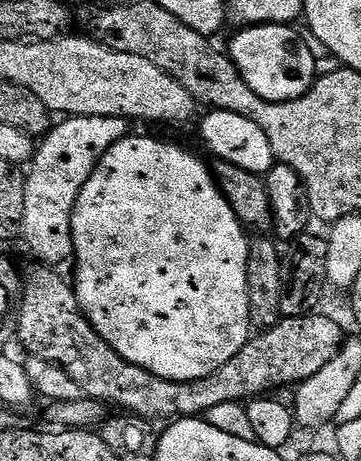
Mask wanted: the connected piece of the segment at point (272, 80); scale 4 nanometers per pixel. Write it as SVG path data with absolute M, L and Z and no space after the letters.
M269 22L263 26L243 26L230 42L228 53L234 67L244 76L248 88L264 100L287 102L304 96L320 76L318 62L310 51L311 43L294 31L295 27L281 22Z

